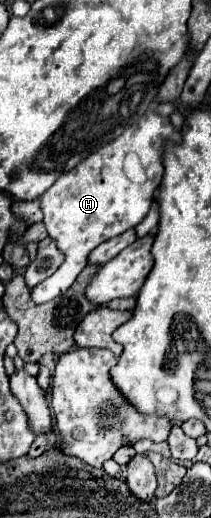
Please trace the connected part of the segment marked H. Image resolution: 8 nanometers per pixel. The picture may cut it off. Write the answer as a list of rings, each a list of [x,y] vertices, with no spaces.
[[[149,108],[135,126],[129,126],[119,138],[91,152],[79,166],[63,174],[39,196],[43,224],[57,242],[57,248],[65,254],[65,260],[53,276],[43,280],[31,292],[35,304],[61,296],[75,282],[95,246],[123,234],[145,218],[153,202],[153,192],[163,176],[163,160],[159,158],[163,156],[163,142],[165,138],[175,140],[175,136],[179,134],[175,134],[175,126],[169,118],[157,114],[155,108]]]

